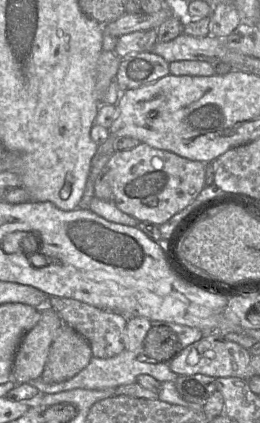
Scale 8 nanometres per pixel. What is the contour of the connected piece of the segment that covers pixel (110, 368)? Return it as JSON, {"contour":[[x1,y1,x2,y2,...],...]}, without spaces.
{"contour":[[123,350,118,355,107,359,92,356,88,365,69,380,59,383,45,383,39,378,32,382,28,382,28,384,33,385,41,394,55,394,72,389,101,390,106,388,116,388,120,385,134,383,137,376,143,374,150,375,159,382,175,382,178,377,176,373,170,370,167,364,149,364,140,362,136,359,133,353,128,350]]}

